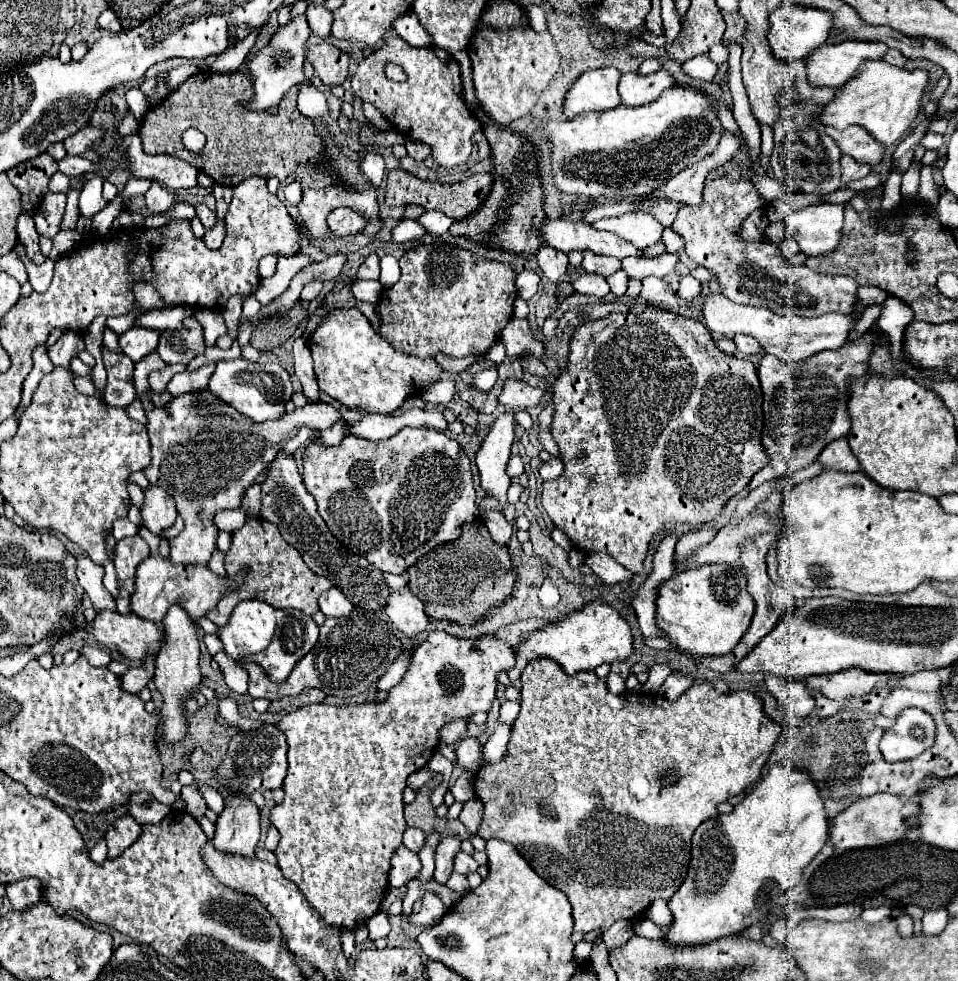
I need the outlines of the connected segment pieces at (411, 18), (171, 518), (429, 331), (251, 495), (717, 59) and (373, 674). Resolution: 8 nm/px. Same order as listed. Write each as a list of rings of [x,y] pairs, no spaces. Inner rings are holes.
[[[411,10],[411,12],[405,12],[403,16],[399,16],[395,22],[393,22],[393,30],[405,40],[409,42],[411,46],[429,46],[433,44],[429,32],[421,26],[417,14]]]
[[[151,486],[145,492],[145,504],[141,508],[143,526],[147,526],[155,536],[163,538],[163,532],[175,524],[177,508],[173,504],[173,498],[161,488]]]
[[[451,244],[417,246],[401,260],[401,280],[381,292],[381,336],[397,352],[429,358],[443,352],[449,358],[485,354],[501,336],[513,314],[517,272],[489,262]]]
[[[253,484],[249,490],[247,490],[247,506],[251,508],[253,516],[257,516],[259,508],[261,508],[261,487],[258,484]]]
[[[715,44],[715,46],[709,50],[709,58],[711,58],[717,66],[725,64],[725,62],[727,62],[727,48],[725,48],[723,44]]]
[[[353,610],[349,616],[343,618],[327,618],[321,626],[319,642],[305,660],[297,662],[297,668],[293,668],[289,680],[285,684],[273,684],[265,680],[265,672],[257,668],[253,662],[237,662],[241,668],[249,674],[249,694],[251,698],[267,698],[267,700],[279,700],[285,696],[297,696],[305,688],[319,688],[327,696],[355,696],[359,692],[365,692],[375,684],[385,672],[387,666],[395,662],[395,658],[401,652],[401,642],[383,620],[379,620],[373,612]]]

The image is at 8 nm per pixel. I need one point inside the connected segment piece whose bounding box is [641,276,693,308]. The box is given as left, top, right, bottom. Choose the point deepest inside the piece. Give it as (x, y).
(656, 291)

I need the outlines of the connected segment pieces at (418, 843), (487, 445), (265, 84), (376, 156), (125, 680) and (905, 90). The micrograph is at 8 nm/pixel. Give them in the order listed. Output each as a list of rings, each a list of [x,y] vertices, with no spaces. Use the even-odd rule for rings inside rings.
[[[407,828],[405,836],[403,836],[403,844],[409,850],[419,852],[423,848],[423,830],[419,830],[419,828]]]
[[[501,412],[493,426],[489,436],[483,440],[475,460],[481,474],[481,486],[489,494],[507,494],[507,488],[511,484],[505,464],[511,454],[511,444],[515,438],[515,412]]]
[[[295,16],[287,28],[279,28],[275,36],[271,38],[269,46],[265,46],[259,54],[249,58],[247,66],[249,72],[255,76],[255,98],[245,104],[249,110],[265,110],[269,106],[277,106],[281,96],[293,86],[293,84],[307,84],[309,80],[303,74],[303,62],[305,62],[305,42],[311,36],[311,28],[307,24],[305,16]]]
[[[367,152],[361,158],[361,170],[373,185],[379,186],[385,178],[385,160],[379,152]]]
[[[143,660],[143,664],[139,668],[129,668],[123,676],[121,676],[121,690],[129,692],[129,694],[137,694],[141,688],[147,686],[147,682],[151,680],[155,670],[155,660]]]
[[[883,60],[865,62],[853,78],[849,78],[843,86],[837,88],[835,98],[821,108],[817,120],[825,126],[833,126],[843,130],[850,125],[859,125],[869,130],[877,142],[891,146],[895,144],[903,132],[911,126],[921,108],[921,98],[929,84],[927,70],[907,70],[891,66]]]

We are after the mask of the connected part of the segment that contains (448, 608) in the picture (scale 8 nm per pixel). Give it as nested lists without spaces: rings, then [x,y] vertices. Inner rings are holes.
[[[475,520],[473,524],[463,526],[461,538],[449,544],[441,544],[433,548],[433,552],[427,552],[417,560],[417,588],[421,588],[421,596],[429,596],[429,604],[425,604],[425,614],[429,618],[437,616],[437,620],[483,620],[493,608],[501,606],[513,592],[517,580],[517,572],[511,564],[509,552],[505,546],[499,546],[487,526],[481,520]]]

